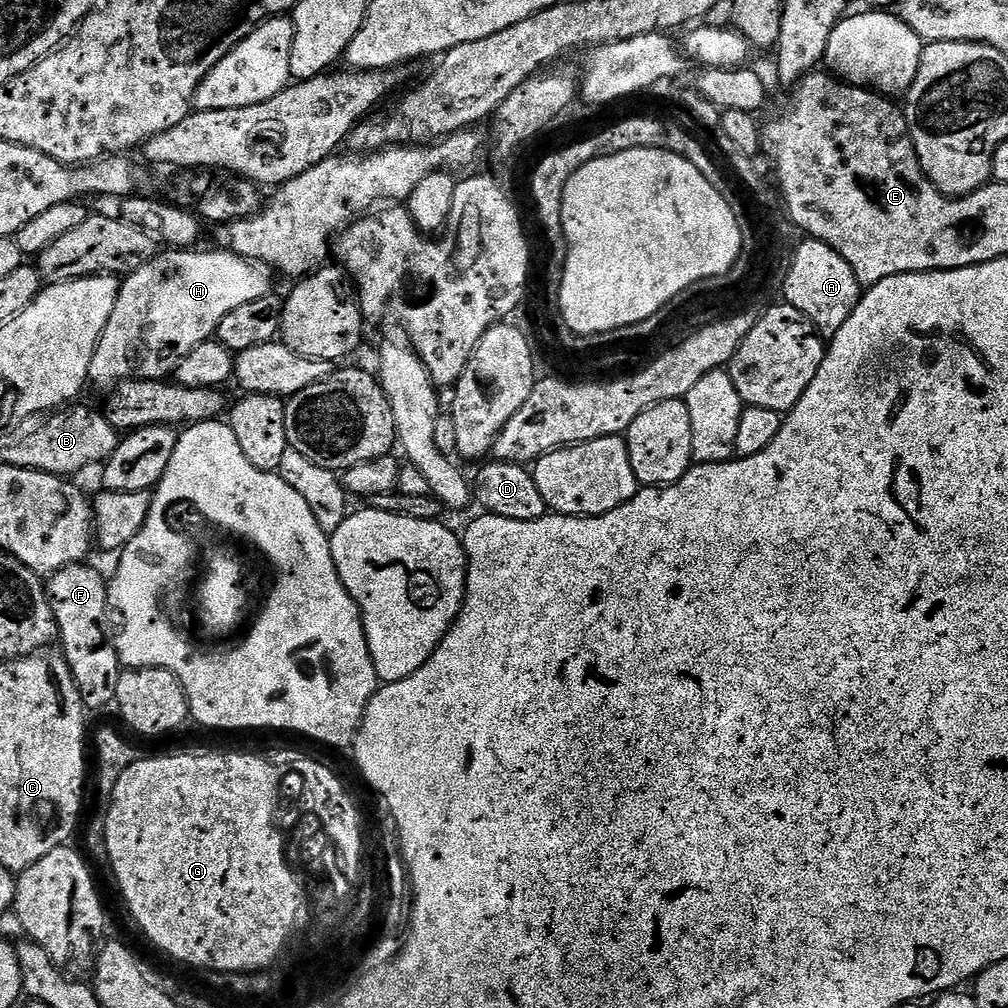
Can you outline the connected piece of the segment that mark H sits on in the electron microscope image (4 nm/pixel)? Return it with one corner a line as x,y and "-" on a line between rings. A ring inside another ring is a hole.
160,250
138,270
123,277
118,302
114,302
114,314
102,330
102,338
94,350
94,358
88,371
89,381
103,390
111,390
125,380
167,381
176,367
202,342
213,339
216,327
238,306
254,302
273,291
274,273
265,264
247,260
227,250
200,252
201,250

